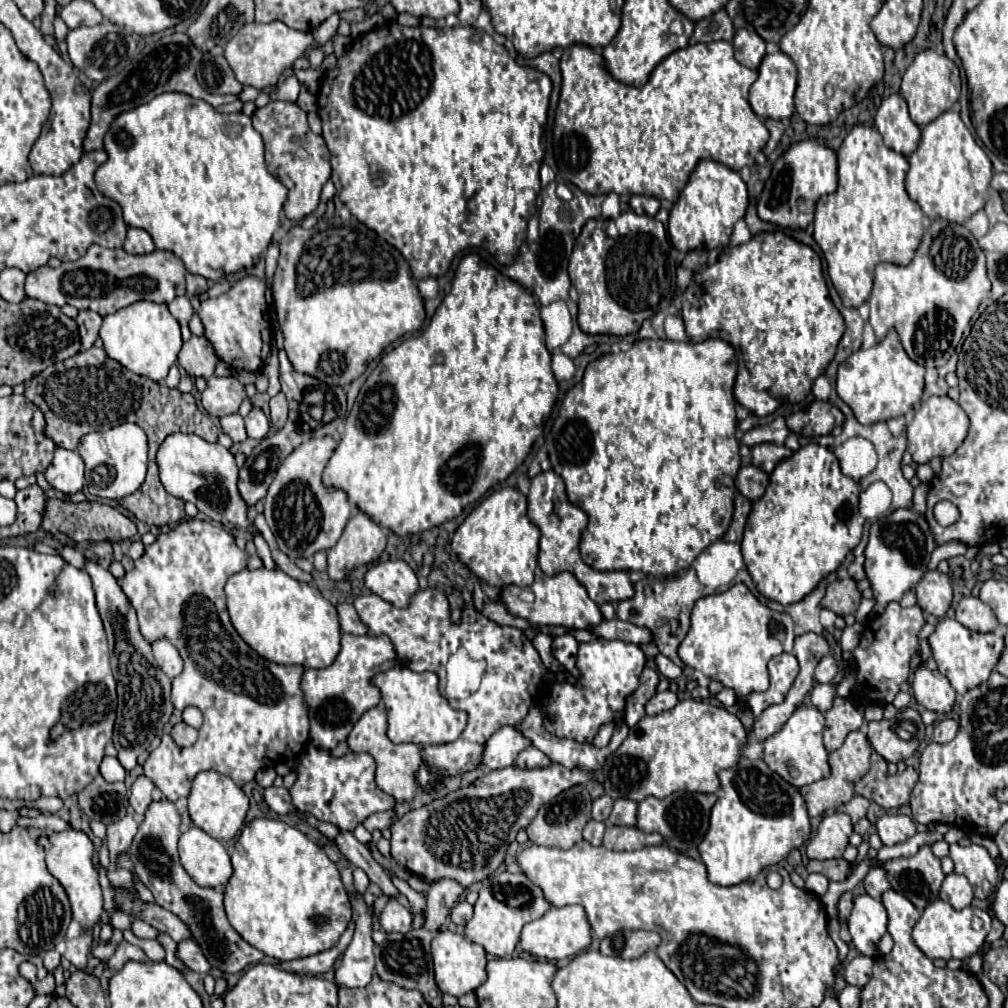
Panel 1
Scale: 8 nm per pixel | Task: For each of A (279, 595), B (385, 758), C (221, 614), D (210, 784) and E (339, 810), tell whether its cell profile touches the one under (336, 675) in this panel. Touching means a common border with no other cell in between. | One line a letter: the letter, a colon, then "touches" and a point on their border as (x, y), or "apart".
A: touches (332, 661)
B: touches (359, 718)
C: touches (306, 705)
D: apart
E: touches (319, 747)

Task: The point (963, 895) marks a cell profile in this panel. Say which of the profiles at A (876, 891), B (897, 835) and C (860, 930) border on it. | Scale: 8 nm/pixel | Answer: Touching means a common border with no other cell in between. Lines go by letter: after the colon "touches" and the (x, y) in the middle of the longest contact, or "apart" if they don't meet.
A: apart
B: apart
C: apart

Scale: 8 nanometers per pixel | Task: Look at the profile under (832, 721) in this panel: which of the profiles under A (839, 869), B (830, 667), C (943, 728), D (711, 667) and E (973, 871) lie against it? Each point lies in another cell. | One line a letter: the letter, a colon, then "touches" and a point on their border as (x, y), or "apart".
A: apart
B: apart
C: apart
D: apart
E: apart

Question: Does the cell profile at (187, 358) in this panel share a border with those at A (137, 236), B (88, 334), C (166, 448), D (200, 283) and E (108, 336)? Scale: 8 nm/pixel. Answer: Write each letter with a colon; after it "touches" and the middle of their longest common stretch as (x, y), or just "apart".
A: apart
B: apart
C: apart
D: apart
E: touches (178, 352)

